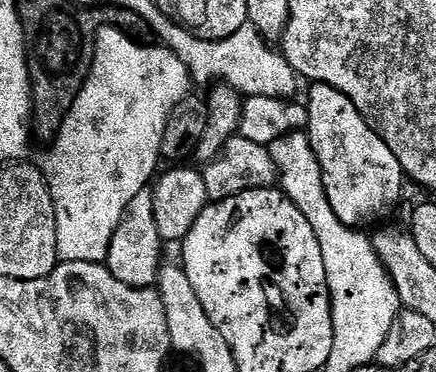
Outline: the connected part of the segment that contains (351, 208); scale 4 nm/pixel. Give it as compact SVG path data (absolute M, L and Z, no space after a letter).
M315 83L309 89L310 96L304 99L304 106L308 113L305 130L310 136L316 161L320 161L328 205L332 205L332 213L336 213L336 217L340 217L344 225L355 229L367 229L366 227L370 226L373 228L378 225L373 223L380 222L385 217L386 211L392 210L402 199L404 176L400 161L396 153L392 153L392 149L388 149L386 142L368 125L368 121L358 112L356 105L352 105L352 101L348 101L348 97L340 93L340 89L332 89L332 85L323 83Z

